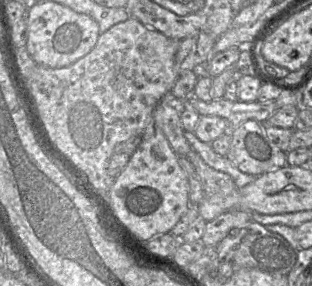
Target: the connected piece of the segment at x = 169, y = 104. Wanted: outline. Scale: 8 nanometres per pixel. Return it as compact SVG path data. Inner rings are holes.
M169 94L159 101L152 115L177 156L186 156L192 150L180 119L183 110L183 101Z

